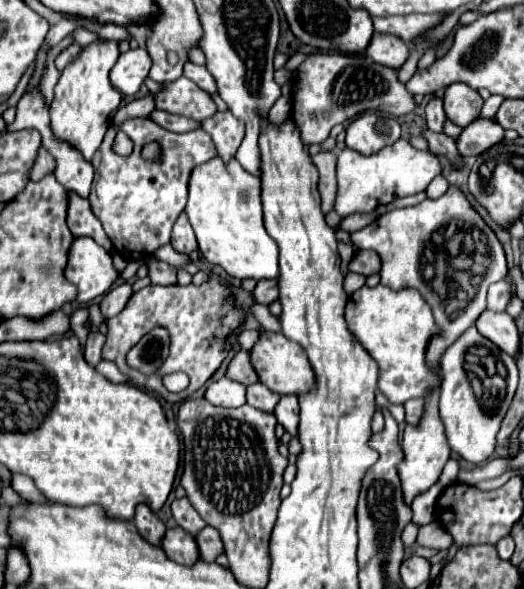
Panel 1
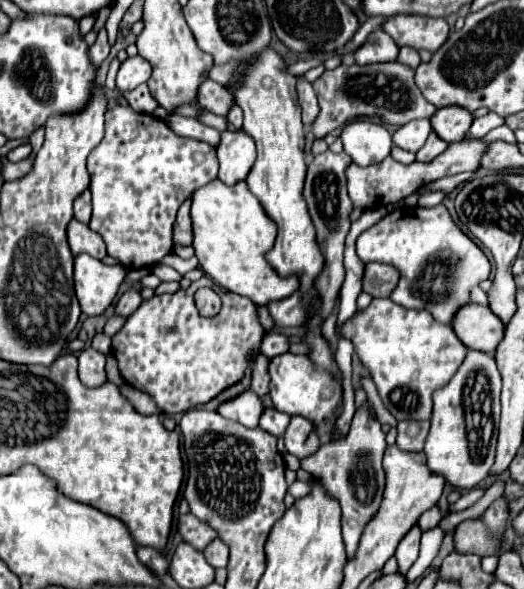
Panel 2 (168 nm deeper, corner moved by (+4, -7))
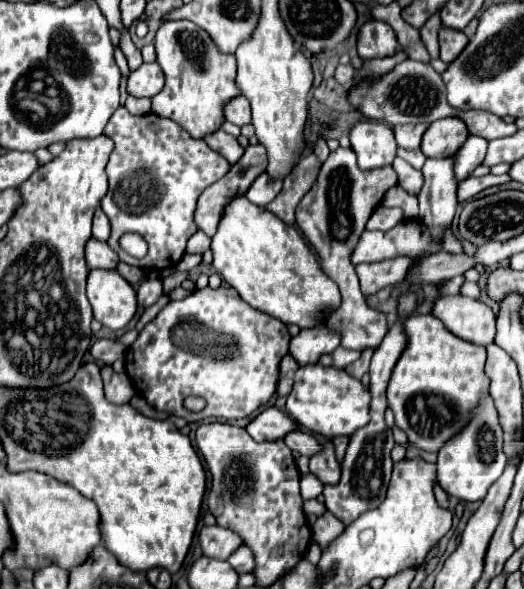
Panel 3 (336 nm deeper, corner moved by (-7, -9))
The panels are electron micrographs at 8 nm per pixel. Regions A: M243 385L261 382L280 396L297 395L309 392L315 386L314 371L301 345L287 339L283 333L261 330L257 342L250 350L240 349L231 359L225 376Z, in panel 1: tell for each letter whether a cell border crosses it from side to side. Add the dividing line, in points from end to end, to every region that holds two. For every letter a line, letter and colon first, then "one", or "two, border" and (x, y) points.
A: two, border (248, 350), (249, 361), (258, 381)

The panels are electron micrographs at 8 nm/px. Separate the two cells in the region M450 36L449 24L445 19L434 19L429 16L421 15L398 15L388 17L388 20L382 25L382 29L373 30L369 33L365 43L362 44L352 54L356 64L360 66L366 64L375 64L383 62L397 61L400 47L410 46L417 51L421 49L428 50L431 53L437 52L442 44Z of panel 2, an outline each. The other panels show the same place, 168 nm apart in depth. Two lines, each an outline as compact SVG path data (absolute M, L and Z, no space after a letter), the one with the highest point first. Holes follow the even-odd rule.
M398 15L388 17L382 30L389 34L399 47L410 46L417 51L437 52L450 36L445 19L434 19L421 15Z
M382 29L369 33L365 43L352 54L356 64L360 66L383 62L397 61L400 47L395 44L393 38Z

